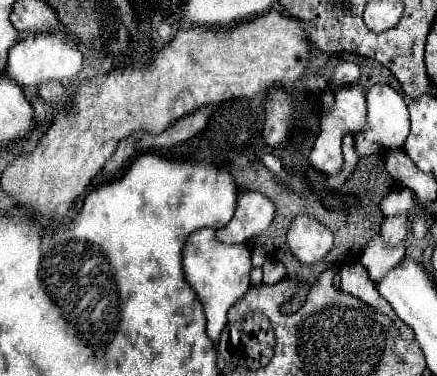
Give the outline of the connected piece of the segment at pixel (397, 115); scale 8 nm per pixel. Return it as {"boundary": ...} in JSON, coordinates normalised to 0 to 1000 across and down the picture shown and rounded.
{"boundary":[[[854,226],[835,247],[840,258],[840,327],[826,348],[808,359],[812,402],[822,418],[844,418],[872,396],[913,396],[922,391],[936,359],[936,295],[922,258],[895,226]]]}

